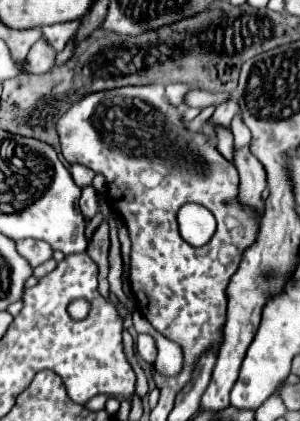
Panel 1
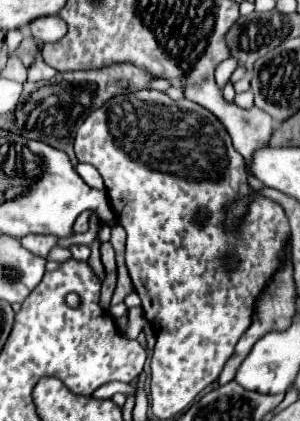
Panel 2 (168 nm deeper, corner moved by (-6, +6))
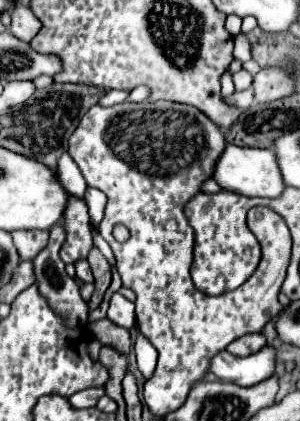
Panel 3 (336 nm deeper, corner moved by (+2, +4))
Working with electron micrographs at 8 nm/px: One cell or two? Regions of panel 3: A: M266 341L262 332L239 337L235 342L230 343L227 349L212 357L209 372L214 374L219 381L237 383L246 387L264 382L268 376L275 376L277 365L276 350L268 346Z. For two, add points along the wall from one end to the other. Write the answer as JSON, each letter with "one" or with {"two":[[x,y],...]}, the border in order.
{"A":{"two":[[266,345],[260,350],[246,355],[237,355],[226,350]]}}

